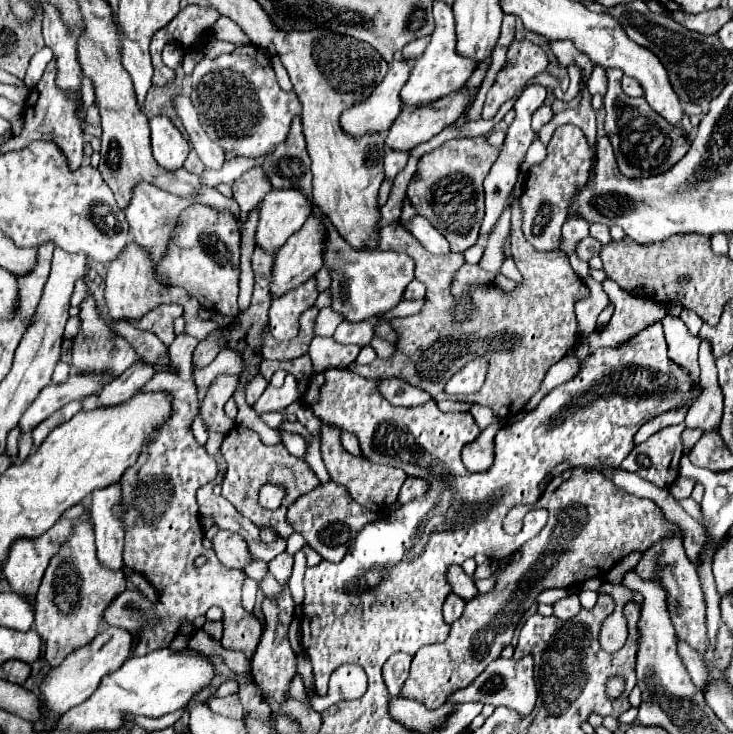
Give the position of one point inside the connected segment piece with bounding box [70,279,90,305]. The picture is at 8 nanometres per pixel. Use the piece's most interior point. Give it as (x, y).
(80, 291)

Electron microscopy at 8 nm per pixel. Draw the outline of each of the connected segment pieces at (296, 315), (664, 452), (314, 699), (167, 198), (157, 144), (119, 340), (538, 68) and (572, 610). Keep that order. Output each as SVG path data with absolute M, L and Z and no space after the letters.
M316 277L302 283L298 289L292 289L290 293L284 293L282 297L276 297L270 307L270 333L276 341L288 341L298 335L300 329L300 315L308 307L314 305L318 297Z
M684 423L666 427L648 437L644 443L634 445L620 469L638 473L656 487L670 487L678 477L678 461L682 457L680 433L684 429Z
M346 663L332 673L326 697L310 695L312 709L322 713L324 709L328 709L340 701L359 699L367 690L367 682L367 675L360 665Z
M138 183L138 185L134 187L132 199L130 199L128 207L124 209L126 221L130 223L130 231L132 231L134 243L142 245L142 247L150 253L154 265L156 265L156 263L162 259L162 255L166 253L166 245L168 245L168 241L170 241L170 235L172 235L172 229L174 229L174 225L176 225L178 215L182 213L182 209L186 209L186 207L192 205L192 203L194 203L194 195L192 195L190 199L180 199L180 197L170 195L170 193L158 189L156 185L150 185L150 183Z
M154 115L148 119L150 131L152 131L152 153L154 159L164 169L178 169L182 167L190 145L186 137L176 129L172 119L168 115Z
M88 297L80 305L80 317L82 317L82 329L74 337L74 347L72 347L72 367L76 373L110 373L112 377L120 377L132 363L142 361L124 337L116 335L106 323L98 319L98 307L92 297Z
M514 41L508 49L506 65L500 69L484 103L484 119L492 119L498 109L526 87L530 79L550 67L548 55L532 41Z
M568 595L568 597L560 599L560 601L556 601L552 607L554 607L554 615L558 619L562 619L562 621L572 619L582 609L582 605L580 605L580 601L578 601L576 595Z

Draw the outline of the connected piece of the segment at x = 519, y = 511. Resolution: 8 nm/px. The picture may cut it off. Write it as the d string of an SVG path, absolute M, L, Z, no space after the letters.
M516 505L508 515L506 515L506 519L504 519L504 529L506 531L520 531L522 529L522 519L524 519L524 515L528 513L530 509L522 509L522 505Z

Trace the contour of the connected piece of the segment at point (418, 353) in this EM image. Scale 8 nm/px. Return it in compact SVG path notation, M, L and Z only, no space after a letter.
M520 197L512 203L512 231L510 249L524 277L524 285L514 293L504 295L494 285L472 291L476 313L466 323L456 323L450 315L454 299L450 295L450 283L454 273L464 265L462 253L432 255L418 245L418 239L402 229L400 223L392 223L378 231L378 245L382 251L404 251L416 263L416 279L428 289L426 305L418 315L392 319L392 329L400 335L396 355L388 361L376 359L370 365L350 363L348 369L370 379L398 377L414 387L430 393L434 401L450 399L442 389L444 383L474 355L484 355L490 361L486 381L478 393L468 395L470 403L486 405L496 415L514 415L524 409L526 401L538 391L550 365L560 361L568 349L578 341L578 321L574 315L576 301L590 295L584 281L570 269L566 253L536 251L522 233Z

